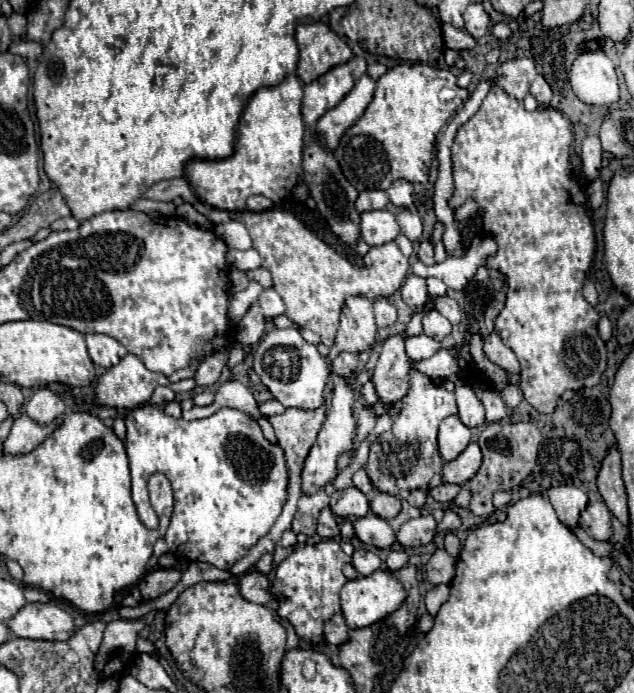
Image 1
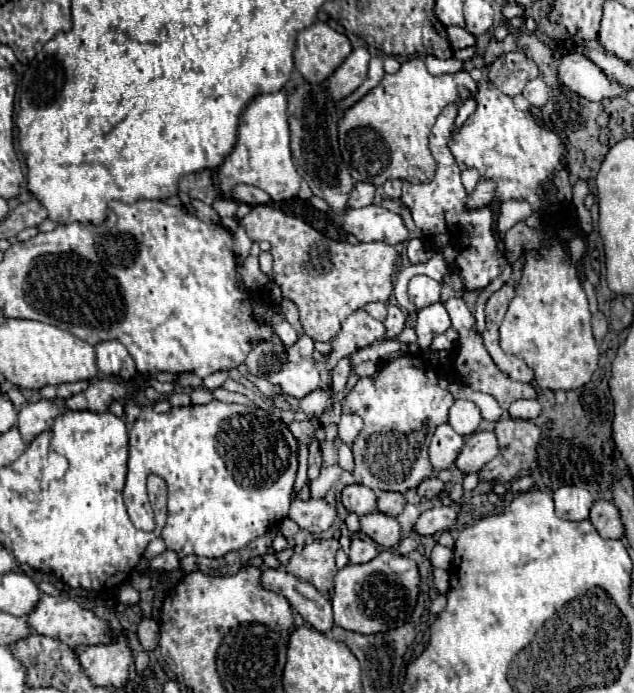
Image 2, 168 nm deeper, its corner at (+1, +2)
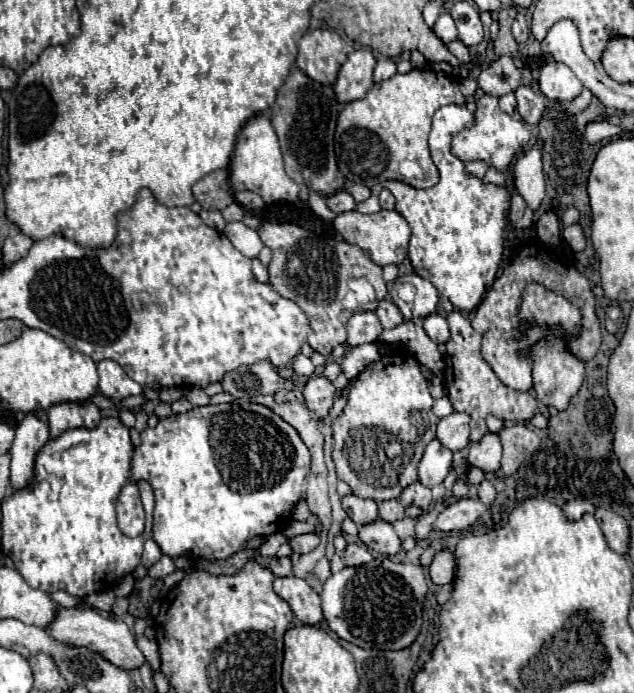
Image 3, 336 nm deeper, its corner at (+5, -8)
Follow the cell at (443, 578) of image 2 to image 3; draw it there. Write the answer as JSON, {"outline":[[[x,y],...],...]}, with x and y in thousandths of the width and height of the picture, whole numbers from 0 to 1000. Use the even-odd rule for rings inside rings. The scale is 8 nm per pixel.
{"outline":[[[705,794],[689,797],[689,802],[680,811],[677,823],[680,823],[677,828],[680,828],[683,843],[689,843],[689,846],[711,843],[715,840],[715,828],[718,828],[718,802],[711,797],[705,797]]]}

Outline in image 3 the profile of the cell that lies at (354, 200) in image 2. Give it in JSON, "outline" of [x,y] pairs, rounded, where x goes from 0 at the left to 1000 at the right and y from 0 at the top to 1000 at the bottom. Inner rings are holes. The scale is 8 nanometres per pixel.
{"outline":[[[538,274],[525,283],[516,286],[516,297],[528,306],[528,309],[541,309],[541,306],[550,306],[550,303],[560,303],[560,289],[557,283],[547,277],[547,274]]]}

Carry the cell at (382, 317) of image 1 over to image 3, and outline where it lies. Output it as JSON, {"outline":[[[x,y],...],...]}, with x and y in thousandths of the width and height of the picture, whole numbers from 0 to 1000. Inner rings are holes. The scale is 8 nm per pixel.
{"outline":[[[560,450],[547,465],[547,496],[566,499],[591,494],[601,476],[604,473],[591,450]]]}

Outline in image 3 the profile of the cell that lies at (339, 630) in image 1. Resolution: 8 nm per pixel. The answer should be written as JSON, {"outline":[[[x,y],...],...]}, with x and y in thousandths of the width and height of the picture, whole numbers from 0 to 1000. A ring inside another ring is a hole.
{"outline":[[[468,831],[434,834],[431,851],[456,872],[456,877],[462,880],[462,886],[475,900],[500,903],[509,898],[506,863],[481,837]]]}

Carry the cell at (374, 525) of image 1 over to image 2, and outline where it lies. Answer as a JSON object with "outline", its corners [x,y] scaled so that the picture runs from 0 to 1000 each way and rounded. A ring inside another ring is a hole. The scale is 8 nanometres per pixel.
{"outline":[[[585,739],[569,745],[566,750],[569,750],[569,768],[576,768],[595,785],[607,791],[620,791],[632,782],[632,759],[626,747],[610,745],[604,739]]]}

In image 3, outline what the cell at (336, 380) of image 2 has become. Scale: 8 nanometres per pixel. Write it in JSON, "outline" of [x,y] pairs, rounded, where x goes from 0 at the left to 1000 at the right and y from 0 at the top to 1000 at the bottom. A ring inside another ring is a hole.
{"outline":[[[491,543],[478,560],[481,583],[503,603],[513,603],[528,580],[528,554],[513,543]]]}

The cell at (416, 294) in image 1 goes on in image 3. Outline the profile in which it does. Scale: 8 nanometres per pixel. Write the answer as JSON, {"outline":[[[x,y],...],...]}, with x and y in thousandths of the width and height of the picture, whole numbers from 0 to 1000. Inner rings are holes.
{"outline":[[[658,395],[629,398],[629,401],[623,404],[623,416],[620,416],[620,421],[617,421],[617,430],[620,430],[620,436],[639,450],[639,456],[642,456],[645,462],[651,462],[651,465],[661,465],[661,462],[667,462],[670,456],[683,453],[686,444],[689,444],[689,436],[692,436],[692,430],[689,430],[689,416],[686,416],[677,404],[658,398]],[[636,410],[648,410],[648,413],[655,416],[651,436],[639,436],[639,433],[629,430],[629,416],[632,416]]]}

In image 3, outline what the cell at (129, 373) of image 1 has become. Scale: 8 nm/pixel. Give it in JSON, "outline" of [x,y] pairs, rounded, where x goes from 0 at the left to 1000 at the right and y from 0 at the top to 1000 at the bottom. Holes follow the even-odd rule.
{"outline":[[[96,580],[77,589],[80,632],[109,618],[150,618],[159,606],[159,592],[140,580]]]}

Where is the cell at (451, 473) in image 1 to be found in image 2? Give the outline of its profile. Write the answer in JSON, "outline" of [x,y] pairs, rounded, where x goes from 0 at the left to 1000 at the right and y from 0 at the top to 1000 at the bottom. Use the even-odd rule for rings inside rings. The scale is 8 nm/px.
{"outline":[[[749,623],[733,638],[718,670],[733,684],[756,681],[774,661],[781,661],[781,655],[787,655],[787,641],[781,632],[781,623]]]}

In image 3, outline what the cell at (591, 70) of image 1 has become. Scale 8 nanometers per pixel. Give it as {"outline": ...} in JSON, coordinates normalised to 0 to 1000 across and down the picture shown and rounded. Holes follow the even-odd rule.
{"outline":[[[866,89],[853,98],[850,127],[866,144],[897,147],[920,133],[916,115],[901,104],[897,95],[885,89]]]}

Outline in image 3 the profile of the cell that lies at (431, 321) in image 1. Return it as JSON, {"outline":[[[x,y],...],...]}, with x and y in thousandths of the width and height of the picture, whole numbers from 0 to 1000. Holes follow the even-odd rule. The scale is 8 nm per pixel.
{"outline":[[[677,453],[670,462],[667,462],[667,476],[674,479],[674,485],[683,491],[683,494],[705,494],[708,491],[708,473],[705,473],[705,462],[692,453]]]}

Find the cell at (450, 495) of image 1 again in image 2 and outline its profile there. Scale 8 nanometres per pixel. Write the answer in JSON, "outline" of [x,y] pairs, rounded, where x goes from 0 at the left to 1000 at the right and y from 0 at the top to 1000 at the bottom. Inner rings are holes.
{"outline":[[[680,687],[674,693],[667,693],[661,701],[658,701],[658,713],[664,719],[680,719],[686,713],[692,713],[699,707],[699,696],[689,690],[689,687]]]}

